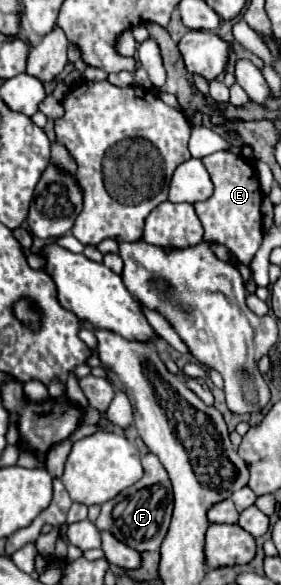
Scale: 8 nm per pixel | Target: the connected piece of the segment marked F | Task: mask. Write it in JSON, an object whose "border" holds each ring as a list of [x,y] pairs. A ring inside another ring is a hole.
{"border":[[[146,454],[142,458],[142,466],[144,466],[144,476],[136,484],[132,484],[130,488],[122,490],[116,498],[102,504],[102,512],[96,520],[96,528],[112,532],[120,542],[124,542],[126,546],[138,552],[144,550],[154,552],[160,548],[170,528],[174,496],[172,496],[170,478],[154,454]]]}

